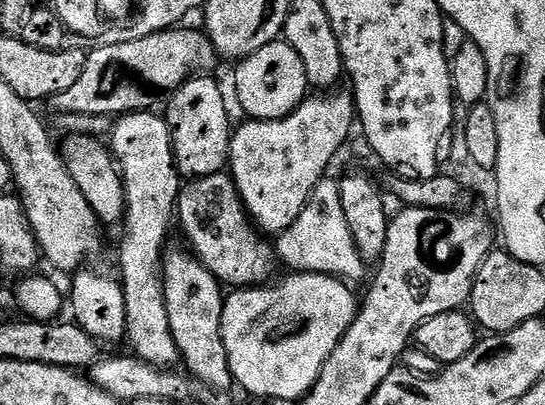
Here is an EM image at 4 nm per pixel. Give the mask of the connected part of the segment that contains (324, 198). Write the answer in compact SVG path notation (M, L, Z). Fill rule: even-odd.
M332 180L319 182L314 194L308 200L304 212L283 234L277 235L276 254L282 262L294 272L304 274L331 274L347 283L355 284L365 276L367 263L362 261L360 252L348 232L348 220L344 220L344 208L340 204L338 182Z

